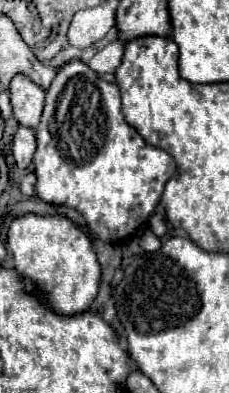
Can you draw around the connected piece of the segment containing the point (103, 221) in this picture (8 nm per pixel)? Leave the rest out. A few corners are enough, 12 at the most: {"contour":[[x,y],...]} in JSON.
{"contour":[[60,67],[36,127],[36,195],[122,245],[174,159],[120,91]]}

